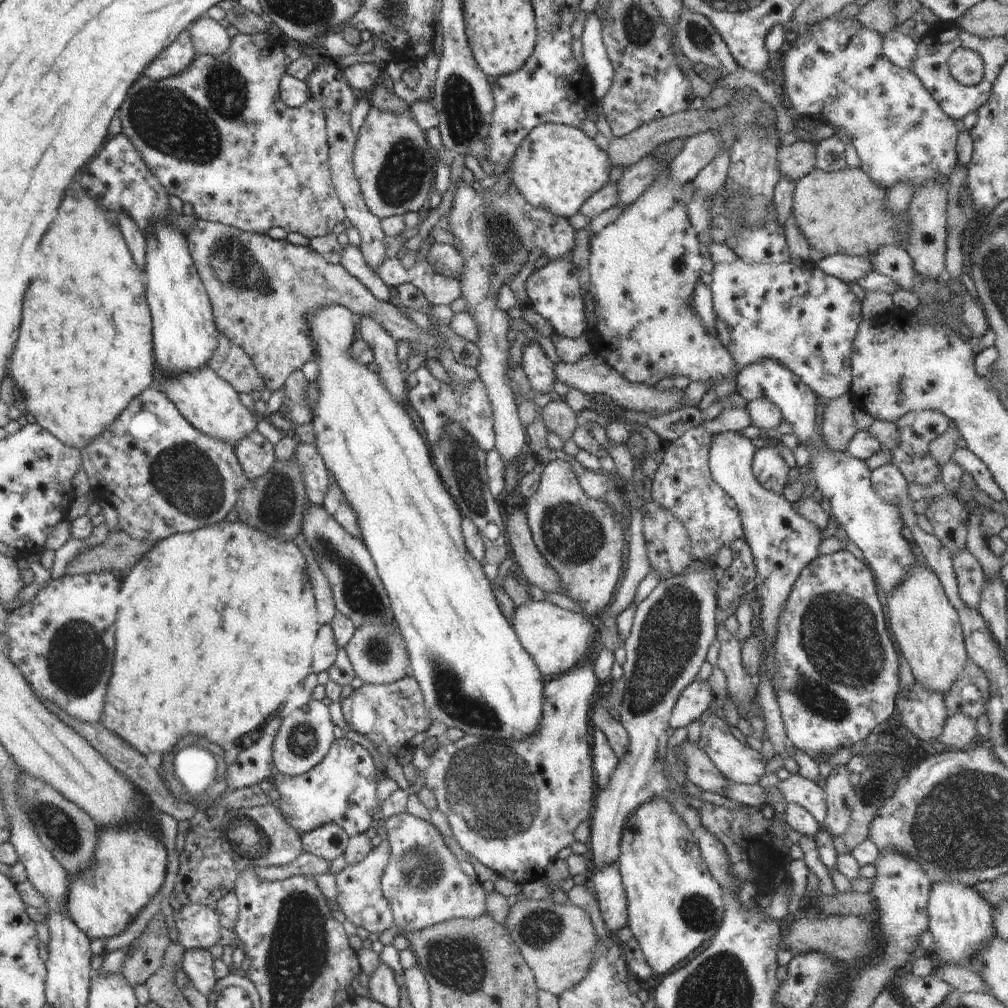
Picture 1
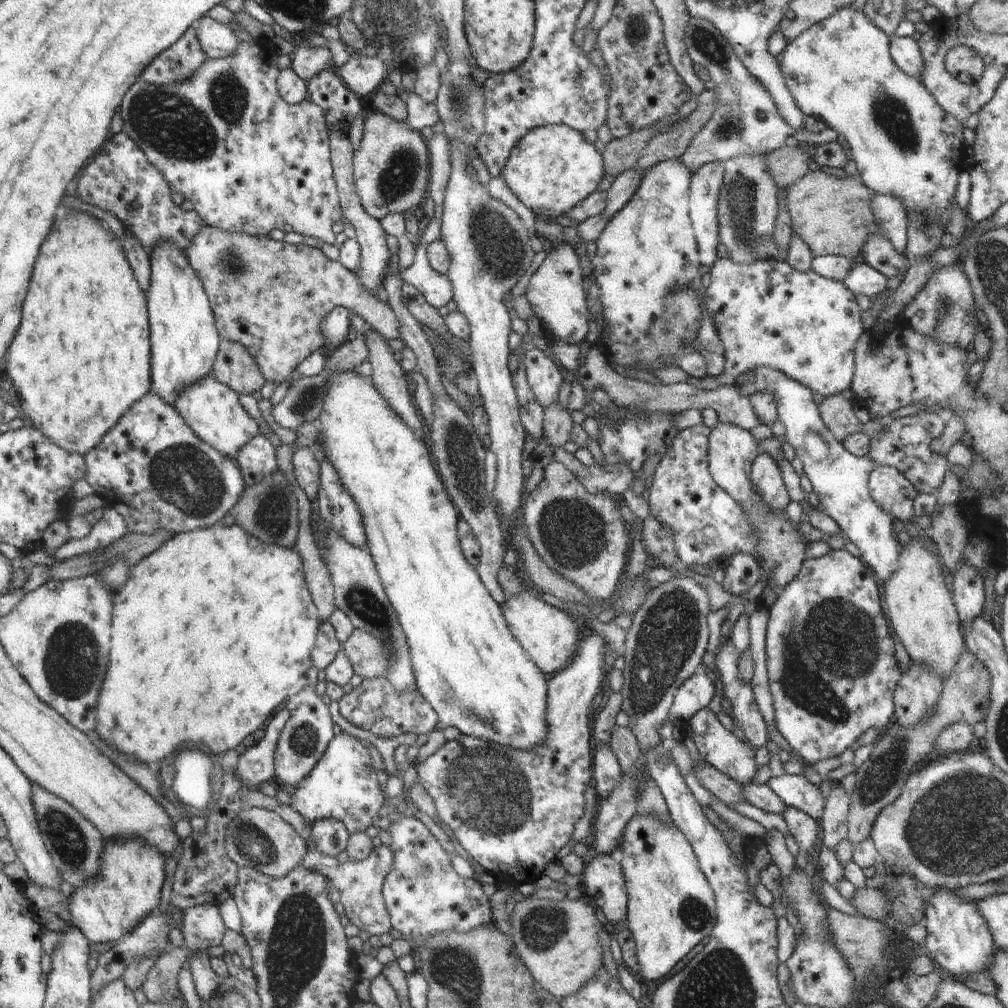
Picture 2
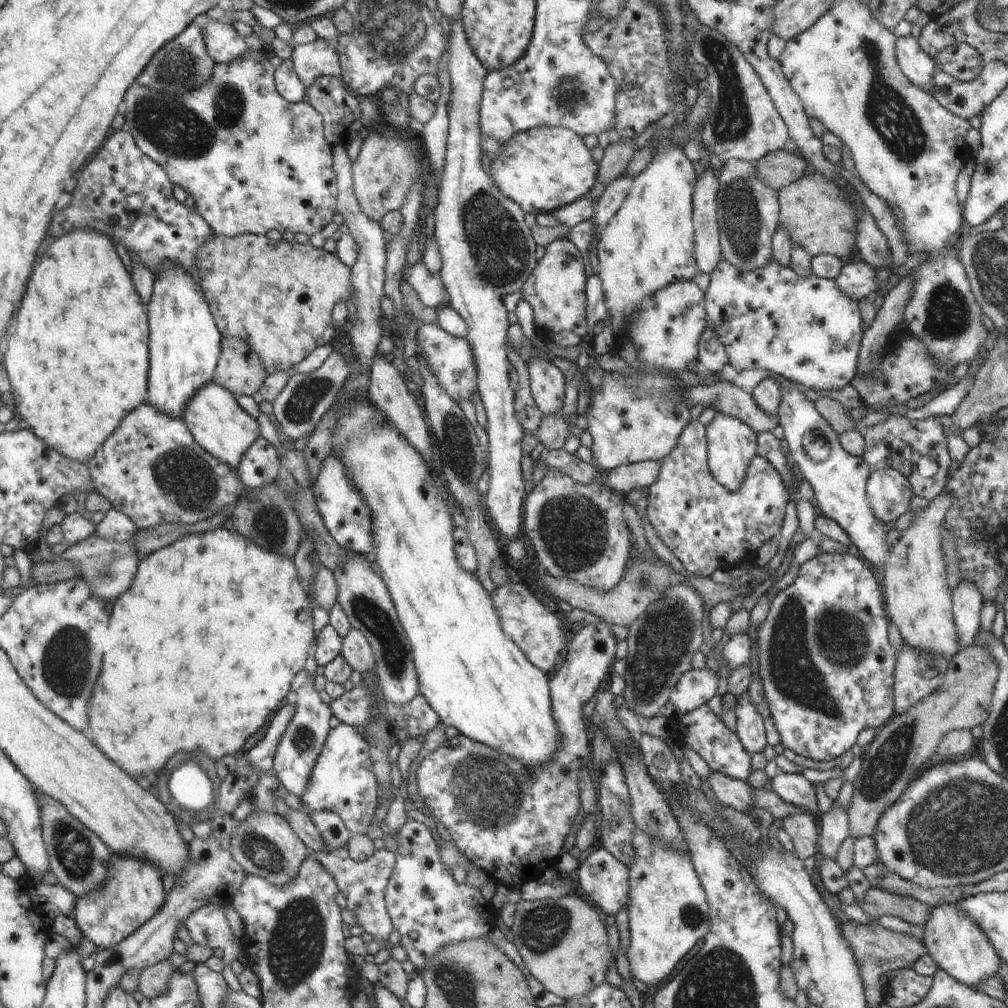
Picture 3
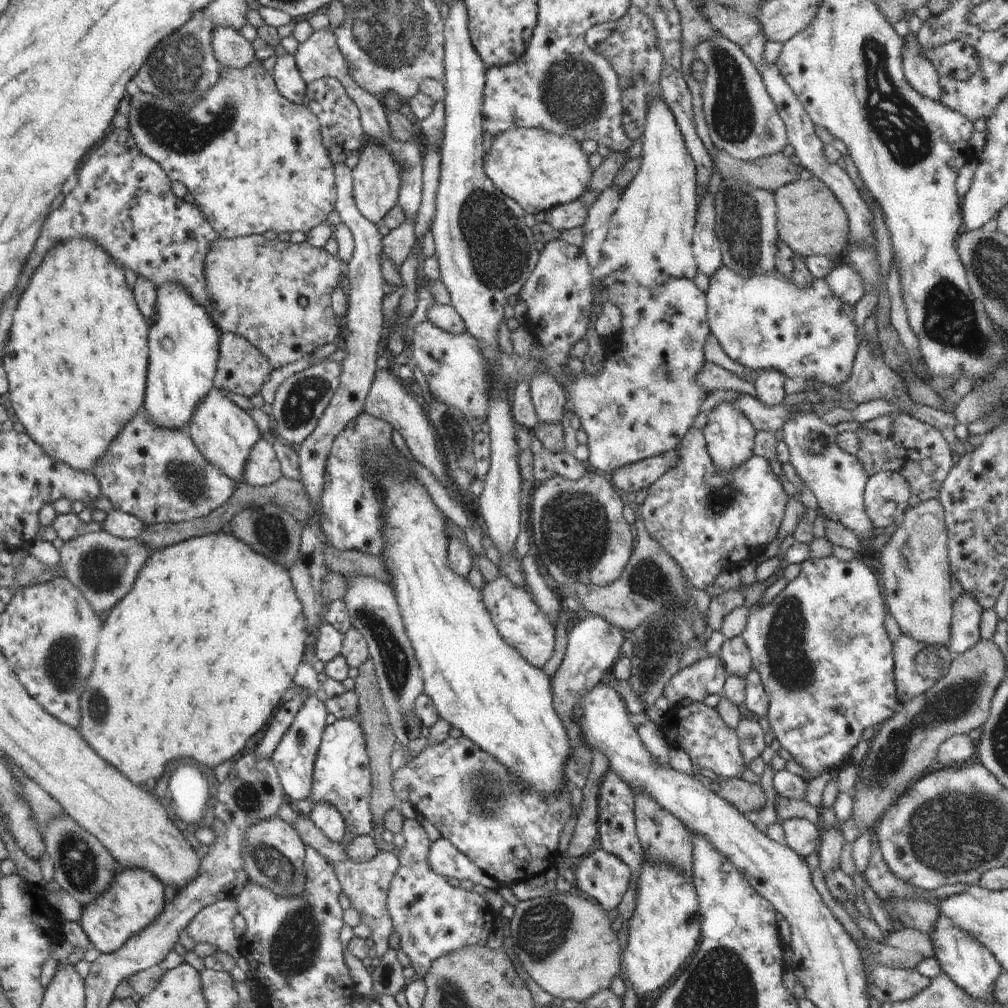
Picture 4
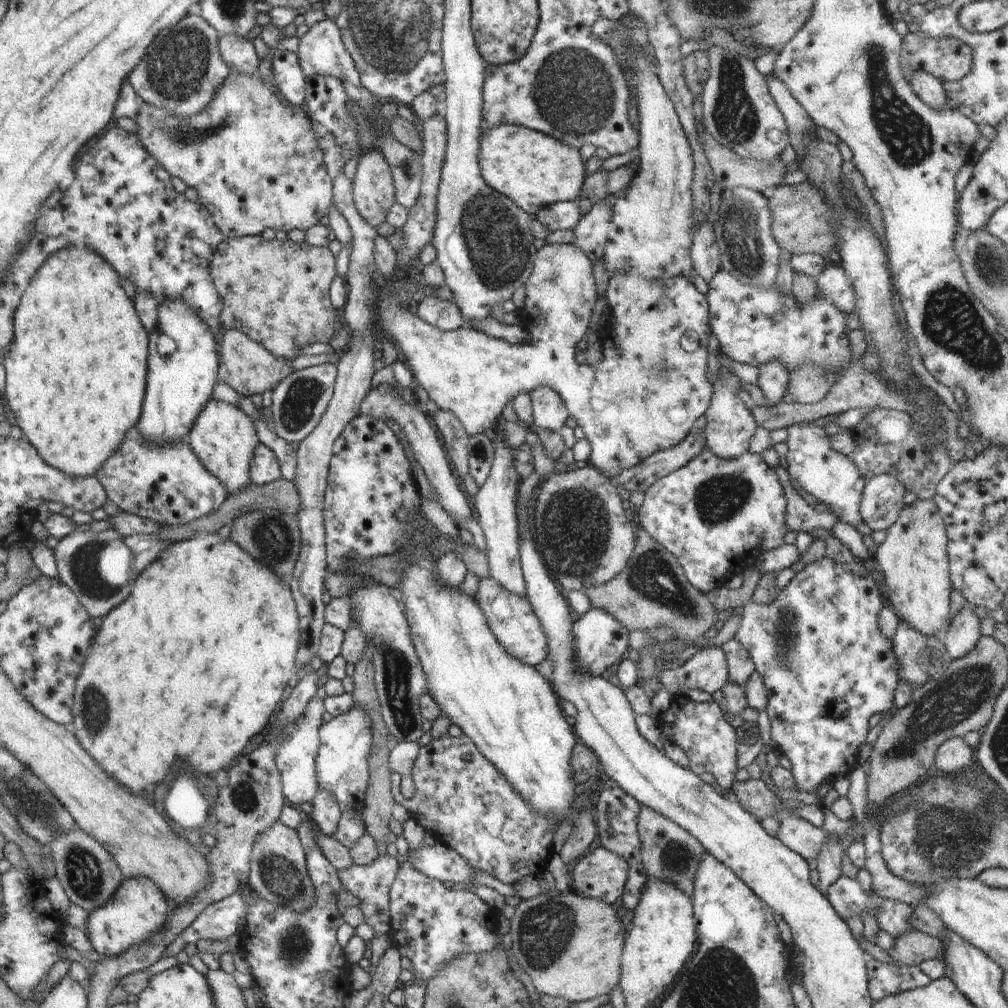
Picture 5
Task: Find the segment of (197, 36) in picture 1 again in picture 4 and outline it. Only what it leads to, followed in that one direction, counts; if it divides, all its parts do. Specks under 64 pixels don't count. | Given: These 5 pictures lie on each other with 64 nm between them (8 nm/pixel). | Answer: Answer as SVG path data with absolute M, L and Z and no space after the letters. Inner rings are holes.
M213 24L211 45L213 55L222 67L239 69L248 66L255 58L251 42L236 29Z

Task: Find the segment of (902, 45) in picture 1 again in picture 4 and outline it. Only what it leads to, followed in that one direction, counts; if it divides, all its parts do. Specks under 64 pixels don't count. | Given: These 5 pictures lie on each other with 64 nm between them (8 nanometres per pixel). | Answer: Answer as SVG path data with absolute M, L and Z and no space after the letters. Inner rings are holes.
M914 33L903 38L901 57L905 79L922 96L926 95L930 100L939 101L941 97L939 74L919 48L919 42Z

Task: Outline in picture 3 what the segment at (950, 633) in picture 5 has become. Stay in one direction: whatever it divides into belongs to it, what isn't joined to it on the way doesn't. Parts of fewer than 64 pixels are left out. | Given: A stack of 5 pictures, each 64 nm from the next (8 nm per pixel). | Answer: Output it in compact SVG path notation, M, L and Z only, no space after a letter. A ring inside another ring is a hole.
M960 579L953 590L953 615L959 636L959 645L967 647L973 644L974 637L981 627L981 608L983 596L972 581Z

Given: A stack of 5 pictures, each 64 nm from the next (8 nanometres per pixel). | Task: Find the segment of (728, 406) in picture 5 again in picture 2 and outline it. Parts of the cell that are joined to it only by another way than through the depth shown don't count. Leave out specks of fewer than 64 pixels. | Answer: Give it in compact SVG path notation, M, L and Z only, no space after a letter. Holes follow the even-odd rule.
M718 422L706 436L706 444L707 463L712 480L715 480L715 483L742 507L747 516L747 523L756 537L755 558L760 572L766 574L763 590L778 588L778 596L780 596L788 583L796 578L803 567L803 562L808 559L805 551L805 546L809 542L807 531L800 531L799 523L791 522L785 509L783 511L767 505L761 499L761 494L756 489L752 489L751 468L753 460L761 453L761 449L749 431L732 423Z

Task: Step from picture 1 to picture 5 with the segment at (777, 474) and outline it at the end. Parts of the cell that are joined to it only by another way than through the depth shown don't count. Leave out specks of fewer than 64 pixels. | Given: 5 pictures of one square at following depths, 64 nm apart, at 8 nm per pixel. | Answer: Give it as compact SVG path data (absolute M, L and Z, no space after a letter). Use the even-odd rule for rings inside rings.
M704 449L698 456L691 458L682 468L676 469L673 473L667 474L657 480L644 494L644 501L638 507L638 520L640 526L654 539L660 543L669 553L672 553L685 570L686 578L700 592L708 594L716 587L722 587L726 580L735 574L743 573L744 570L754 565L757 560L769 550L775 549L784 544L784 536L788 532L785 525L786 518L786 495L785 490L780 485L780 481L773 468L770 468L766 461L758 453L744 453L737 459L722 460L718 458L710 449Z

